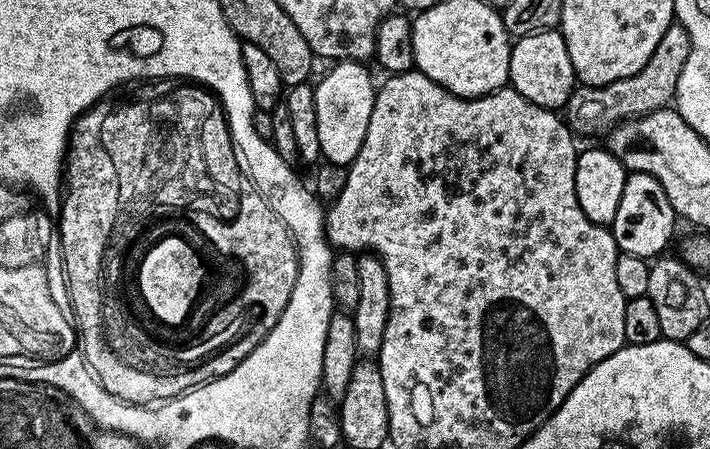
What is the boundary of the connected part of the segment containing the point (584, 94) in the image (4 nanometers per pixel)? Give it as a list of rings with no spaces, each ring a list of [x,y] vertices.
[[[672,23],[662,34],[662,42],[654,50],[654,54],[638,70],[638,74],[630,74],[630,78],[622,78],[618,82],[603,84],[597,88],[580,86],[573,91],[566,105],[566,123],[577,137],[592,136],[595,132],[607,133],[623,120],[634,120],[637,116],[645,116],[667,108],[676,99],[678,78],[682,74],[682,66],[686,66],[686,58],[690,58],[690,34],[681,24]]]

